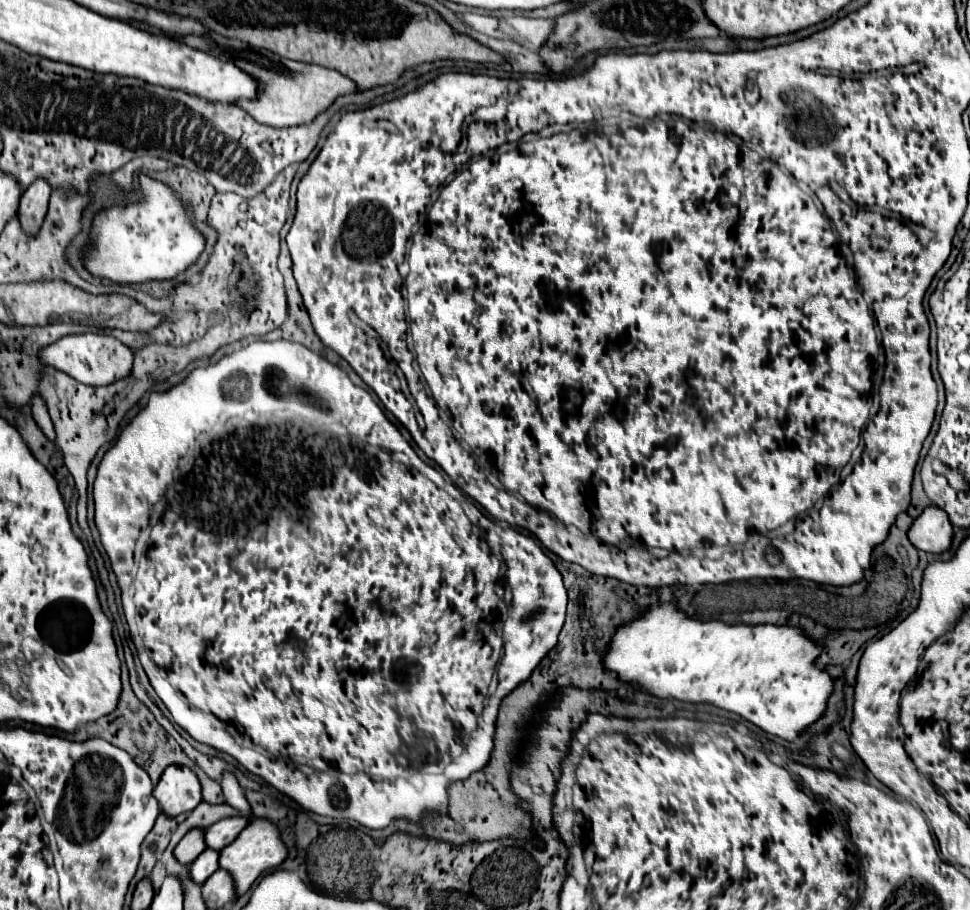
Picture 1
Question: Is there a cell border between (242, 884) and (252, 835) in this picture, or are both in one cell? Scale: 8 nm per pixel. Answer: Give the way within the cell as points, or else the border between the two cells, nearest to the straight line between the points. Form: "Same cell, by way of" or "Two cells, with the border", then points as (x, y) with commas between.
Same cell, by way of (237, 861)

